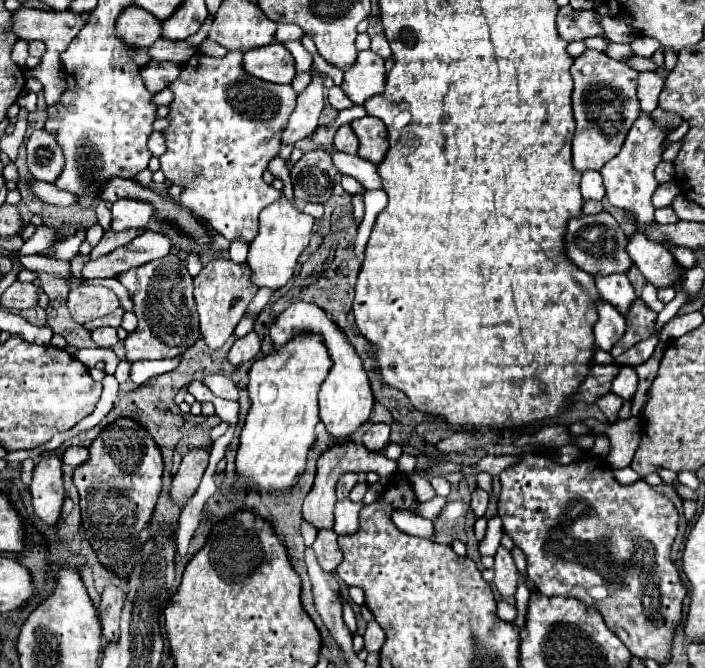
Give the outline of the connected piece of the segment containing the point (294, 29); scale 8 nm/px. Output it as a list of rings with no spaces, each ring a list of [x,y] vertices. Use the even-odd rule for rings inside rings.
[[[277,25],[275,37],[279,43],[287,43],[287,41],[295,41],[295,39],[305,37],[305,33],[297,25]]]

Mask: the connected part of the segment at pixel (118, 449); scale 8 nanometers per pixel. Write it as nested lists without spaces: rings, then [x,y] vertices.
[[[121,419],[103,429],[89,447],[89,461],[73,471],[73,483],[81,497],[81,523],[99,563],[129,581],[135,563],[141,557],[139,535],[149,525],[159,491],[163,459],[155,441],[133,419]]]

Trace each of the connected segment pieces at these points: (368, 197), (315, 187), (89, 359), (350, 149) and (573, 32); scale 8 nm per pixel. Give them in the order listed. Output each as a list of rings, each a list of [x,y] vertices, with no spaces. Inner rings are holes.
[[[365,191],[363,201],[365,201],[365,219],[359,225],[359,233],[357,233],[357,239],[355,239],[355,255],[357,255],[357,259],[363,257],[367,239],[369,239],[371,229],[375,225],[375,219],[387,205],[387,195],[385,195],[385,191]]]
[[[317,149],[305,153],[291,169],[295,197],[299,201],[325,203],[333,193],[337,173],[339,171],[327,151]]]
[[[81,349],[77,355],[75,355],[85,367],[95,367],[97,361],[105,361],[107,367],[105,367],[105,373],[107,375],[113,375],[115,373],[115,367],[119,365],[119,359],[117,355],[111,351],[111,349]]]
[[[345,123],[345,125],[341,125],[341,127],[337,129],[333,143],[335,143],[335,147],[337,147],[339,151],[343,151],[343,153],[349,153],[349,155],[355,155],[355,153],[357,153],[357,149],[359,149],[359,139],[357,139],[351,123]]]
[[[565,5],[557,13],[557,31],[565,41],[583,41],[587,37],[605,37],[597,11],[575,11]]]

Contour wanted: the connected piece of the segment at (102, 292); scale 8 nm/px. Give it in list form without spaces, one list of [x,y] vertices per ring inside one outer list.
[[[79,285],[69,293],[67,307],[77,323],[87,323],[97,317],[105,317],[119,307],[119,297],[107,287]]]

